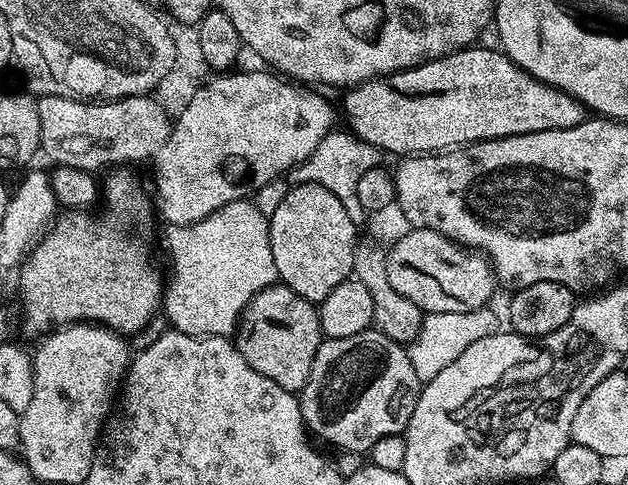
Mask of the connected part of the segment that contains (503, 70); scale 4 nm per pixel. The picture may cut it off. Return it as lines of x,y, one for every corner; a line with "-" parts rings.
475,44
464,50
457,50
443,58
398,70
395,74
383,74
367,82
347,89
346,99
340,102
340,110
346,113
345,125
349,133
361,142
372,144
387,155
413,156
453,150
471,142
483,142
493,138
520,136
528,132
548,132
576,128
586,121
588,111
580,100
568,92
536,80
524,72
501,49
485,50
482,44

